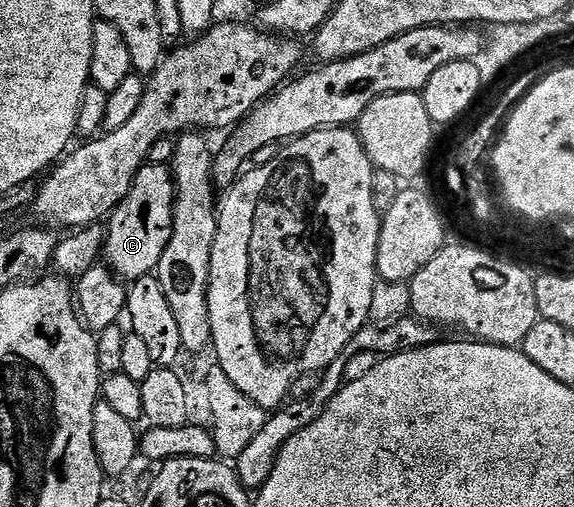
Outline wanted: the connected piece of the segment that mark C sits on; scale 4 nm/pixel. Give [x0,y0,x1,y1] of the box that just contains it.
[104,162,177,281]

